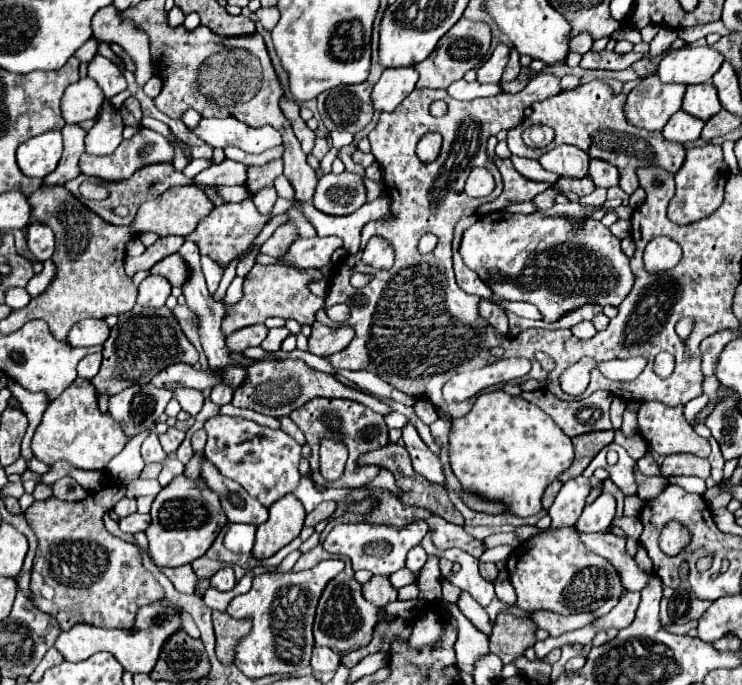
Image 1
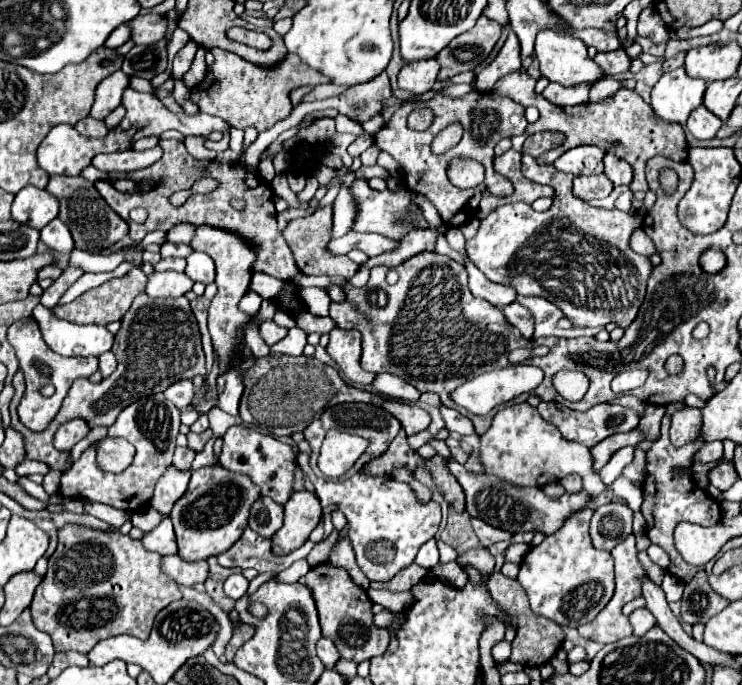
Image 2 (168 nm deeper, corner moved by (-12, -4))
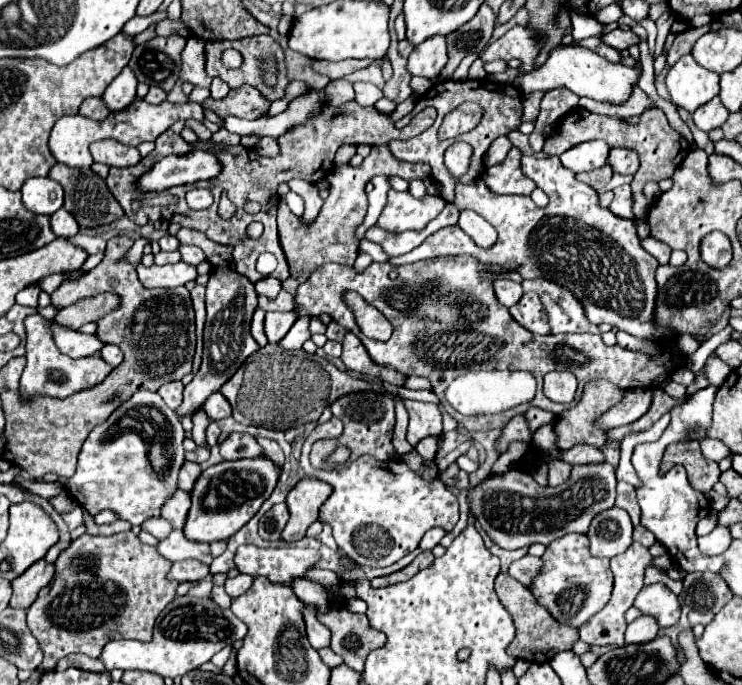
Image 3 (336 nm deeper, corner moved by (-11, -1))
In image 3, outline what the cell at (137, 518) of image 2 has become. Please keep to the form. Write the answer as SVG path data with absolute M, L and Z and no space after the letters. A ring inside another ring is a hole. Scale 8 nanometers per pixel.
M159 517L159 519L149 519L147 523L143 523L141 529L145 529L147 533L151 533L151 535L157 537L157 539L163 539L165 535L169 535L169 531L171 531L171 523L169 523L167 519Z

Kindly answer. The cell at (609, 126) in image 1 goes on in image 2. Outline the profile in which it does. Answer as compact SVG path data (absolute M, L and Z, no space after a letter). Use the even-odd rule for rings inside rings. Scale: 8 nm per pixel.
M510 72L506 76L500 78L500 82L496 82L494 92L500 96L510 96L514 102L522 104L522 106L536 106L540 110L540 120L530 124L526 128L528 134L534 132L558 132L564 136L564 142L558 144L556 148L540 154L536 160L540 164L552 164L558 156L562 156L566 150L576 148L576 146L584 146L584 144L594 144L600 146L604 152L616 154L620 158L624 158L626 162L630 162L630 166L634 168L634 180L630 184L630 190L644 190L646 192L646 176L644 176L644 168L646 168L646 160L654 158L654 156L666 156L670 160L676 162L684 162L688 158L688 144L686 144L686 134L682 130L680 124L666 124L664 120L656 118L654 110L634 92L628 88L622 88L620 92L616 92L616 96L598 102L598 104L578 104L578 106L554 106L552 102L548 102L544 96L534 94L534 78L528 76L526 72Z

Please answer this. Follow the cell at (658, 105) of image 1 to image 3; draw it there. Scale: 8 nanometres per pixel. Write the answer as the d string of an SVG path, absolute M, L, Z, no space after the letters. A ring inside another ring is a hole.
M685 55L667 71L665 87L673 105L693 113L719 93L719 75L697 65L691 55Z

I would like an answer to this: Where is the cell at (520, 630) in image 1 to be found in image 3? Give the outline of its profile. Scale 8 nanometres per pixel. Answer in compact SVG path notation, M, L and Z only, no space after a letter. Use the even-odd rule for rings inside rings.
M499 573L497 575L497 579L495 579L495 591L497 591L499 599L503 601L503 605L507 607L507 611L511 613L511 617L515 621L515 627L517 627L517 637L507 647L507 655L515 655L517 659L523 659L523 657L525 659L535 659L531 663L539 663L541 659L551 659L557 651L571 649L571 645L579 639L577 629L573 629L569 625L557 623L549 615L549 611L535 601L535 597L531 595L531 591L525 585L521 585L517 579L509 577L507 573Z

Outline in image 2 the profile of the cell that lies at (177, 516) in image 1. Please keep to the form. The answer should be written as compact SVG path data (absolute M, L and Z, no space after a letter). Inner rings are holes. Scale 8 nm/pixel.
M218 464L200 468L200 470L192 470L188 494L184 494L184 498L180 498L180 502L176 502L176 506L172 508L172 514L170 514L170 520L174 524L174 532L178 538L180 558L184 558L188 562L196 562L196 560L206 560L208 556L218 556L218 554L226 552L242 536L244 528L248 526L250 508L258 498L260 498L260 486L256 486L246 474L226 470Z

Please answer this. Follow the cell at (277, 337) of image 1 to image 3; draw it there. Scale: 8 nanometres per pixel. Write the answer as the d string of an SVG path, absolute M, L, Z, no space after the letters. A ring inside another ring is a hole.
M299 317L297 323L289 329L289 333L285 335L285 339L279 341L279 345L287 351L293 351L293 349L301 349L303 343L311 337L309 333L309 317Z

